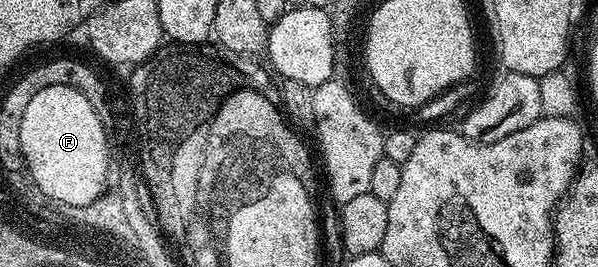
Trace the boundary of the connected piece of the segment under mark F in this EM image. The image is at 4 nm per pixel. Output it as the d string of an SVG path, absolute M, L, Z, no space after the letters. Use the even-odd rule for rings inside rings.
M50 86L40 90L24 110L20 123L21 159L26 160L29 179L48 198L82 206L99 195L108 183L106 171L111 149L106 146L103 118L95 101L72 86Z

